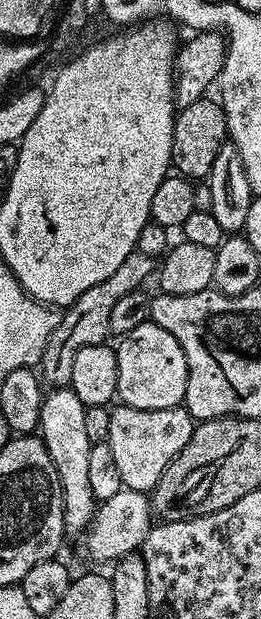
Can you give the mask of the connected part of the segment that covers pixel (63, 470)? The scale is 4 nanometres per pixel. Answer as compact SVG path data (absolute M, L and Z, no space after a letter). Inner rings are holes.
M69 388L48 389L43 395L37 431L49 452L49 460L53 460L53 468L57 468L63 497L63 529L68 535L76 536L86 531L97 505L93 488L89 485L89 452L93 443L85 433L86 411L87 407L81 404L81 400L77 400L77 396Z

